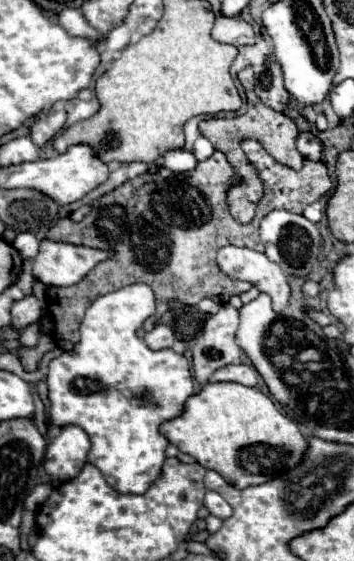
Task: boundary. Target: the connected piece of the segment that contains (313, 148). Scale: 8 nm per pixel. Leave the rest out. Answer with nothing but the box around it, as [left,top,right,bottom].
[297,131,323,161]

